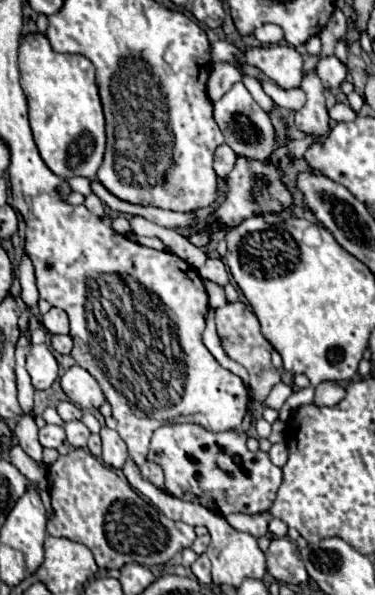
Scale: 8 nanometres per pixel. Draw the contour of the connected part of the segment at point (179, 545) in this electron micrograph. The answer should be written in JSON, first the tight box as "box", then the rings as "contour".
{"box":[47,448,195,570],"contour":[[[75,448],[67,456],[59,456],[53,464],[49,466],[47,478],[51,482],[51,502],[53,502],[53,512],[55,516],[47,522],[47,532],[53,536],[63,536],[75,542],[85,544],[93,556],[99,568],[109,570],[109,568],[121,568],[123,564],[137,562],[143,566],[155,566],[155,564],[167,564],[175,560],[185,548],[191,548],[195,540],[193,526],[185,522],[175,522],[169,520],[165,514],[159,514],[155,506],[145,502],[131,486],[127,480],[121,480],[113,468],[101,464],[89,450],[85,448]]]}

